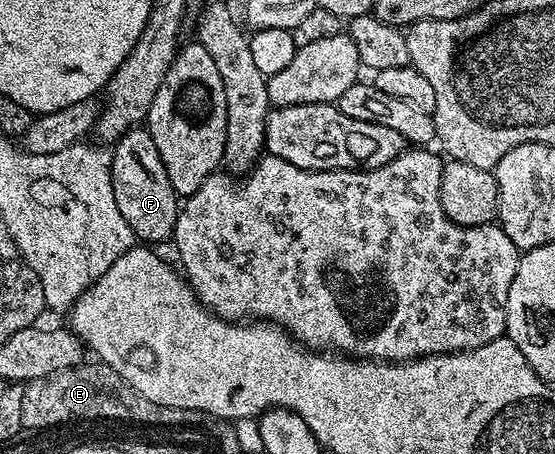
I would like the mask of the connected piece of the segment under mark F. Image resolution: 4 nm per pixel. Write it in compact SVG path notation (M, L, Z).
M131 127L120 140L113 142L112 152L112 191L124 223L132 227L139 242L169 242L174 236L180 198L168 179L168 171L164 171L164 159L160 159L160 151L156 151L149 128Z

